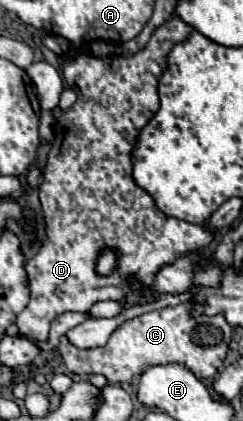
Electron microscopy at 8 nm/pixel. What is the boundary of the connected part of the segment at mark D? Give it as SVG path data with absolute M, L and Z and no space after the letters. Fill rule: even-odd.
M172 17L170 21L166 21L164 25L160 25L160 27L152 33L148 45L146 45L144 49L140 49L138 53L134 53L134 55L128 55L128 57L124 57L124 55L90 57L90 55L78 53L78 55L76 55L76 63L64 67L64 69L78 69L76 75L66 75L66 79L72 79L72 77L74 77L74 85L76 85L76 91L78 91L78 99L76 99L76 103L74 103L70 109L66 109L66 111L62 111L60 107L56 107L56 109L52 111L52 117L54 117L54 143L52 143L52 149L50 149L48 159L46 159L44 183L42 183L42 187L40 187L40 203L42 203L44 221L46 221L46 241L42 243L40 251L26 263L26 277L28 277L28 287L30 287L30 301L28 301L28 305L24 307L24 311L22 311L22 313L18 315L18 319L16 319L16 325L18 325L18 329L20 329L22 335L28 335L28 337L32 337L32 339L36 339L36 341L46 341L50 323L52 323L60 313L66 313L66 311L82 311L82 313L86 313L86 311L92 307L92 303L96 303L96 301L122 299L122 297L126 295L126 291L128 291L128 281L126 281L128 275L136 275L136 277L142 279L144 283L150 283L150 281L154 279L154 273L156 273L162 265L172 263L172 261L174 261L176 257L180 257L182 253L196 251L196 249L204 249L204 247L208 247L208 245L214 241L214 231L210 231L208 227L204 227L204 225L192 225L192 223L180 221L180 219L176 219L176 217L166 217L166 215L156 207L154 199L152 199L144 189L140 189L140 187L134 183L134 179L132 179L130 151L132 151L132 147L134 147L134 141L136 141L136 135L140 133L140 129L150 121L150 117L152 117L152 115L158 111L158 107L160 107L156 87L158 87L158 79L160 79L162 71L166 69L166 55L168 55L168 51L172 49L172 45L184 41L184 39L190 35L190 31L192 31L190 25L186 25L186 23L180 21L178 17ZM102 249L116 249L116 251L120 253L120 257L118 257L118 273L114 273L114 275L110 275L110 277L100 277L100 275L96 275L96 257L98 257L98 253L100 253Z

